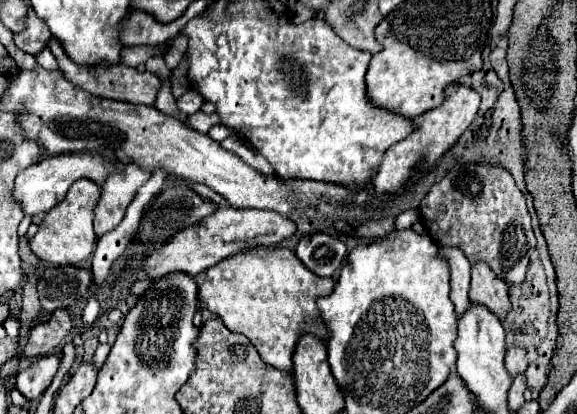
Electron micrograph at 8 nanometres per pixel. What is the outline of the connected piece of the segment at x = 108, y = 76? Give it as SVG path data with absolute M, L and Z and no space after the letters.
M50 38L46 48L54 54L54 58L58 60L58 66L64 74L66 80L70 80L72 84L84 88L86 92L94 94L94 96L100 96L100 98L112 98L112 100L124 100L124 102L132 102L132 104L146 104L146 106L152 106L154 100L156 100L156 94L158 90L162 88L162 78L152 74L152 72L138 72L136 68L128 68L128 66L102 66L102 64L96 64L96 66L82 66L82 64L76 64L66 52L64 52L64 46L60 44L58 38Z

